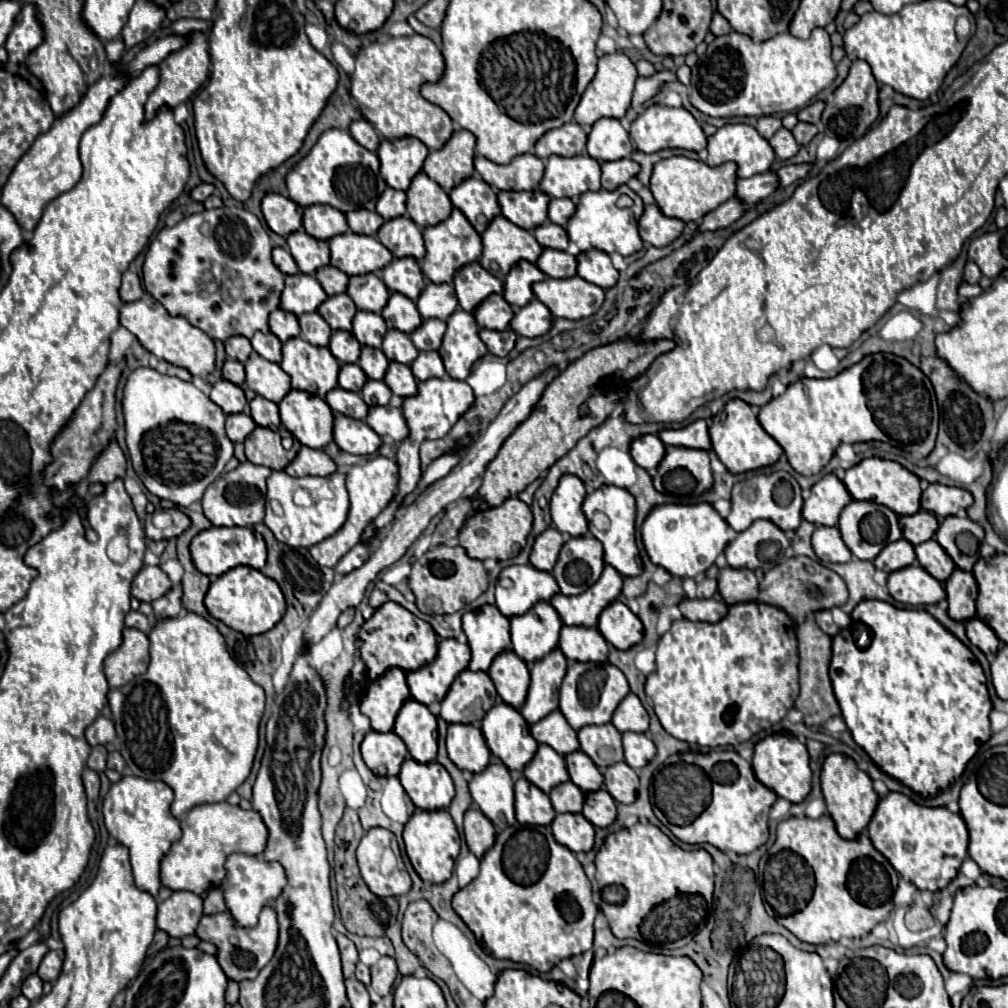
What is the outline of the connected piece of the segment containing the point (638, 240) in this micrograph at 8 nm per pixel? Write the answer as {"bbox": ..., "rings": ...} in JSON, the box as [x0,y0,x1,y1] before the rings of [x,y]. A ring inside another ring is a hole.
{"bbox":[566,185,644,257],"rings":[[[622,185],[616,191],[606,191],[606,189],[588,191],[588,193],[580,195],[580,203],[576,207],[574,217],[568,221],[566,231],[568,231],[570,241],[576,243],[580,251],[598,249],[598,251],[604,251],[608,255],[620,253],[622,257],[628,257],[628,255],[632,255],[644,247],[642,237],[638,235],[638,219],[642,217],[642,211],[644,211],[642,199],[628,185]],[[620,195],[632,197],[634,205],[630,209],[618,209],[616,201]]]}

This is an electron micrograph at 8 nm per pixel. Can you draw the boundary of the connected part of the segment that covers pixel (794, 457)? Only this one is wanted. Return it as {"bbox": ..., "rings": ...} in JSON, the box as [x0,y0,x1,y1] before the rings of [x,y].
{"bbox":[758,353,940,475],"rings":[[[876,353],[864,357],[860,363],[852,365],[850,369],[838,373],[832,379],[800,379],[792,383],[784,395],[774,397],[770,403],[766,403],[760,409],[758,421],[764,427],[764,431],[780,443],[796,473],[814,475],[820,473],[830,463],[830,459],[834,457],[836,449],[842,443],[852,445],[866,441],[882,441],[882,443],[902,445],[904,449],[916,445],[922,449],[922,457],[928,457],[936,443],[940,413],[932,383],[918,367],[914,367],[902,357]]]}

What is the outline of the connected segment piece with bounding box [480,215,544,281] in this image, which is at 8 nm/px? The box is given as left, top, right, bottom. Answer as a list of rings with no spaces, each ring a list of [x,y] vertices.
[[[498,215],[482,233],[482,243],[484,251],[480,265],[500,281],[506,279],[514,263],[522,259],[536,263],[538,255],[544,251],[530,231],[516,227],[502,215]]]

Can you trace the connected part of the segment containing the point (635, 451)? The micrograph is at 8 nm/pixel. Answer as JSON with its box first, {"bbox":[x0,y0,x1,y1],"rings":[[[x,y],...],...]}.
{"bbox":[630,435,666,469],"rings":[[[644,435],[632,443],[630,455],[642,469],[654,469],[662,461],[662,455],[666,453],[666,445],[656,435]]]}

